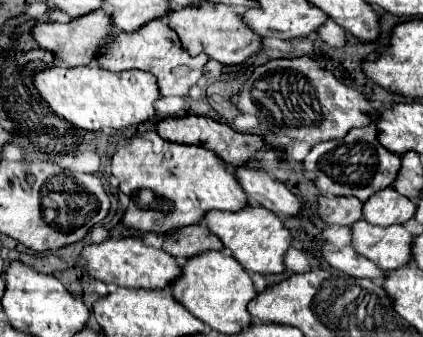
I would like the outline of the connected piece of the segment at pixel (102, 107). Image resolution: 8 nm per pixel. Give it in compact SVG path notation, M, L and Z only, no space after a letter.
M52 66L34 76L34 84L40 96L50 108L74 126L90 132L100 130L126 130L150 120L156 120L154 102L160 98L156 76L140 70L110 72L98 66L64 68Z

